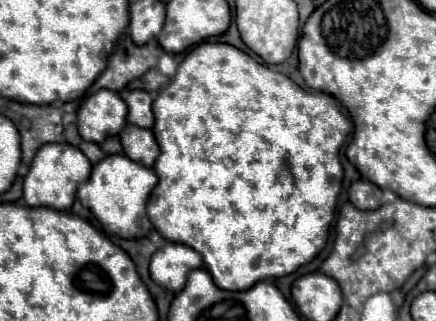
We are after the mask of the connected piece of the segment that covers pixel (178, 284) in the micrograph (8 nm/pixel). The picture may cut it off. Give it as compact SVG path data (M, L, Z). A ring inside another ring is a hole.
M168 242L158 252L154 252L150 262L150 276L156 284L180 292L192 270L202 266L202 256L190 246Z

